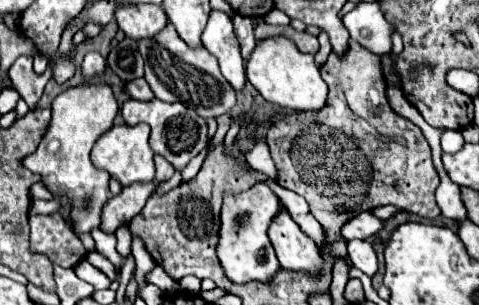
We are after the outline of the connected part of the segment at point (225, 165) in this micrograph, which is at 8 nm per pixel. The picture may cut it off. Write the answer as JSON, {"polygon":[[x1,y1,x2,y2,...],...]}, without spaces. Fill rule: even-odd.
{"polygon":[[222,143,217,144,209,152,203,162,203,168,193,180,169,190,163,196,153,194,147,200,145,208,131,220,129,230,145,242,147,252,159,266,165,268,169,276,183,278,187,274,193,274,197,278,211,278,215,284,217,276,225,276,215,250,219,242,219,210,223,192,241,192,257,182,269,180,267,174,259,170,249,170,239,160,233,159,225,154,225,146]]}

